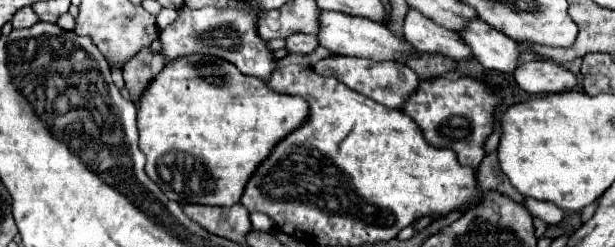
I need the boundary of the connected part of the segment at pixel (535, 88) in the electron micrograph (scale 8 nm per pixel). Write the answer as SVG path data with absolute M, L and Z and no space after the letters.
M537 59L527 61L519 65L513 73L519 89L527 93L559 93L569 91L577 85L577 77L567 71L565 67L549 61L549 59Z

